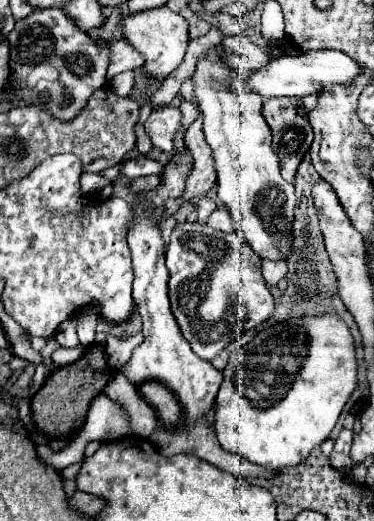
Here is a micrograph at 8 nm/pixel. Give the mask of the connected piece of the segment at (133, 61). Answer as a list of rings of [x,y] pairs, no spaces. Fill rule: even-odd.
[[[114,39],[110,45],[110,67],[108,67],[108,79],[114,75],[126,71],[126,69],[140,69],[144,65],[144,57],[124,39]]]

